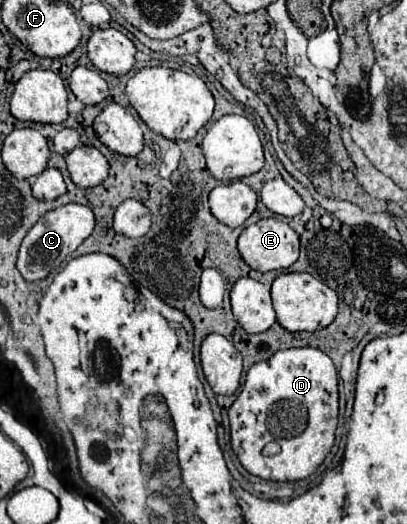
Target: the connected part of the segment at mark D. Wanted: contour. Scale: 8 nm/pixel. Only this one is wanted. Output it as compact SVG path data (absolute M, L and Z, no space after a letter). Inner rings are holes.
M312 347L276 351L270 359L254 363L246 373L246 383L228 409L230 419L230 445L238 455L242 467L268 481L300 481L312 475L334 445L334 433L338 425L338 373L332 359ZM278 441L282 451L272 457L264 457L262 449L266 443Z

